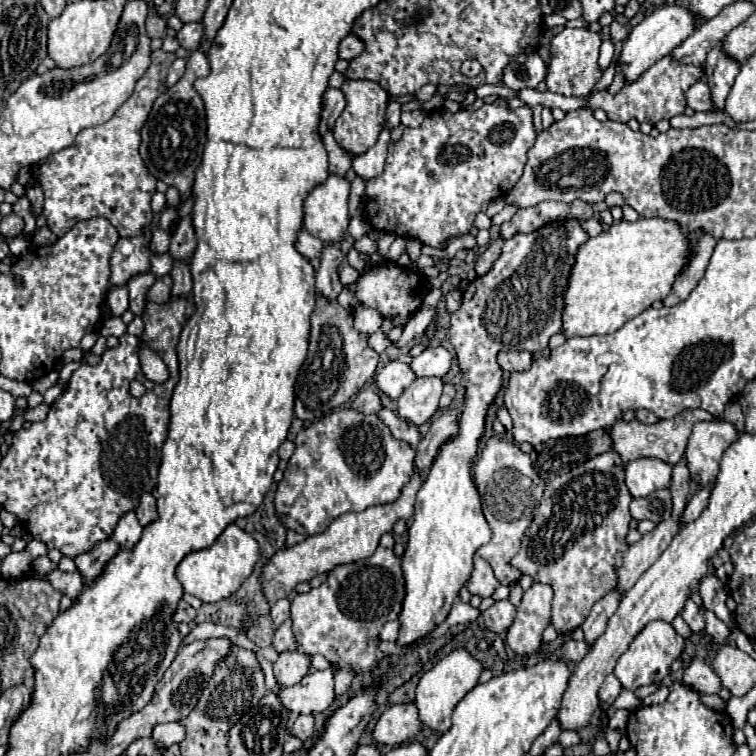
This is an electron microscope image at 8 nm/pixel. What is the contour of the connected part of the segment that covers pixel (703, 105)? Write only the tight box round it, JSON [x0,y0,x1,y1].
[687,80,709,112]

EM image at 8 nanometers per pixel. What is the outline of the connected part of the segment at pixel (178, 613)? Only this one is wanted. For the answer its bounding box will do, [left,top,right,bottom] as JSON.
[173,600,195,624]

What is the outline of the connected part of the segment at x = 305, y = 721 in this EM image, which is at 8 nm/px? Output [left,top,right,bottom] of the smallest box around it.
[291,714,315,740]

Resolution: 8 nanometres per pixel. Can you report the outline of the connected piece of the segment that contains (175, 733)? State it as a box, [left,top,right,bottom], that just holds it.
[151,722,185,748]

